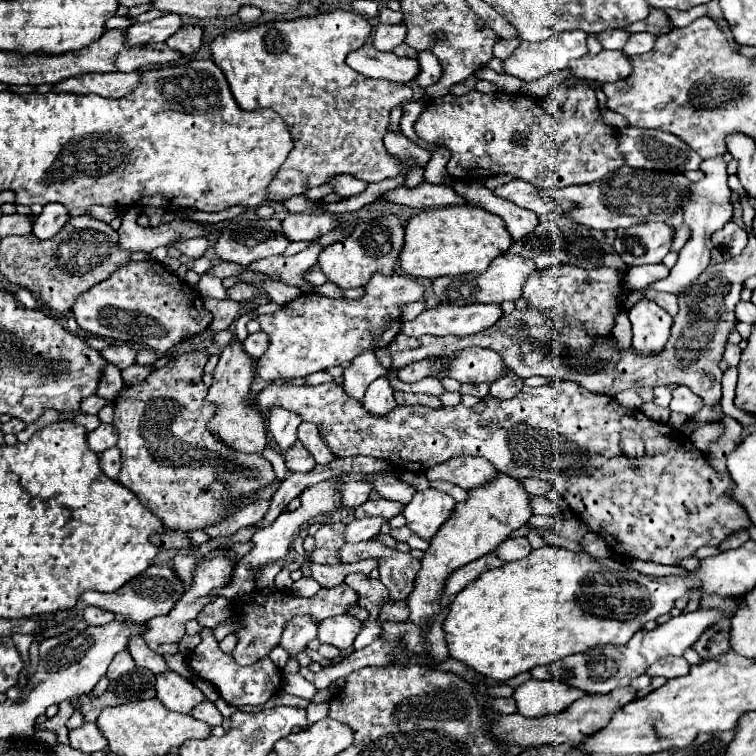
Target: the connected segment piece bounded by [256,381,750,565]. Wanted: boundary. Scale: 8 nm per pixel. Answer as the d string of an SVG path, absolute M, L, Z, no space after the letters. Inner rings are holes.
M552 381L542 387L522 387L522 391L512 399L482 397L474 407L440 407L428 409L424 405L396 407L388 415L372 415L364 405L342 389L338 383L324 385L268 385L256 399L256 405L262 411L268 411L274 405L296 411L302 415L302 421L314 421L320 427L320 433L328 447L338 457L370 455L376 459L386 459L394 469L424 473L434 465L450 461L454 457L484 457L500 473L524 479L536 477L550 481L554 489L568 501L570 509L598 533L610 549L620 557L656 561L662 565L676 565L684 557L692 557L698 547L712 545L718 547L726 537L736 531L750 527L746 511L730 497L726 491L732 487L728 473L718 473L712 469L702 451L694 447L690 437L678 431L672 425L658 423L642 415L638 409L622 407L614 397L592 393L572 381ZM622 431L634 431L644 441L642 457L626 457L618 447Z

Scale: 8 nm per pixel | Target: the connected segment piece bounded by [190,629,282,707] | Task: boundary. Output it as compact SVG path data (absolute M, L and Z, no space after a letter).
M202 629L200 635L202 635L202 643L190 653L190 667L200 679L212 683L226 703L236 705L236 707L240 707L240 705L262 705L280 691L282 673L278 671L278 667L270 659L260 659L260 663L256 663L256 667L240 667L232 659L232 655L226 655L218 647L218 641L214 639L212 629Z

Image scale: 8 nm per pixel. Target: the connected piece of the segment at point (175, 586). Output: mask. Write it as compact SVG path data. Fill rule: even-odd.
M150 565L144 573L140 573L138 577L130 579L122 589L114 591L114 593L96 593L96 591L86 591L82 595L82 601L86 605L94 605L100 607L104 611L110 611L114 615L122 615L124 619L132 621L132 623L146 623L158 615L168 615L168 611L178 603L178 599L184 595L186 587L184 583L178 579L174 567L170 565Z

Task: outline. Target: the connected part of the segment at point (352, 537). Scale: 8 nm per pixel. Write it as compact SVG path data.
M366 517L366 519L354 519L346 525L346 531L344 531L344 541L346 543L360 543L360 541L368 541L372 539L378 531L380 531L380 525L384 523L386 519L376 519L376 517Z

